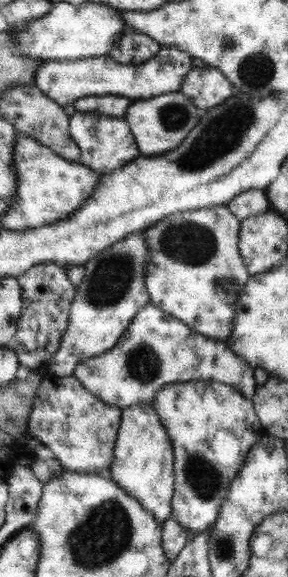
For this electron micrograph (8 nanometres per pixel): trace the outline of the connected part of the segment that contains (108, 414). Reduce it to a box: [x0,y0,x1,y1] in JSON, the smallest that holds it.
[26,372,122,473]

